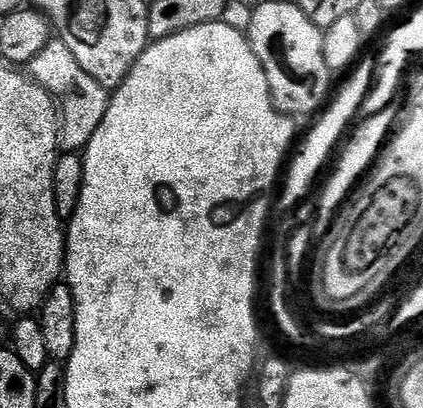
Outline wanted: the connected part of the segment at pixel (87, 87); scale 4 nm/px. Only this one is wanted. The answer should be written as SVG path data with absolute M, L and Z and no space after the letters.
M50 41L27 65L28 74L47 94L52 95L59 108L59 147L65 153L84 152L91 141L99 121L109 108L110 96L106 88L101 87L83 69L79 69L79 61L71 54L71 49L59 41Z

